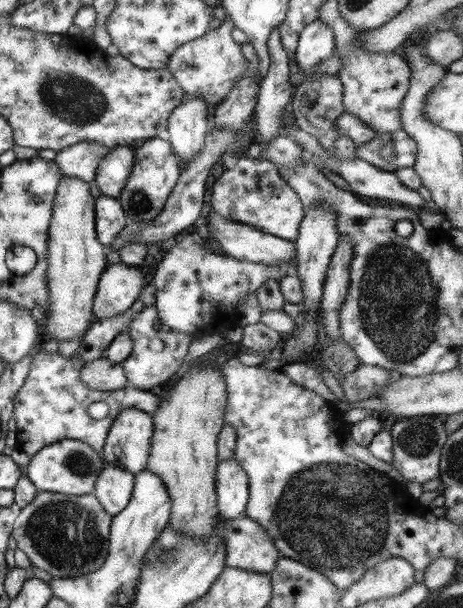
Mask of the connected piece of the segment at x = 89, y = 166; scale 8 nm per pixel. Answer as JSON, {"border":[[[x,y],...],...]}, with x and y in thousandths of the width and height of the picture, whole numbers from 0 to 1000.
{"border":[[[166,234],[121,250],[117,266],[134,289],[171,293],[190,301],[205,291],[212,268],[233,248],[231,240],[210,234]]]}

